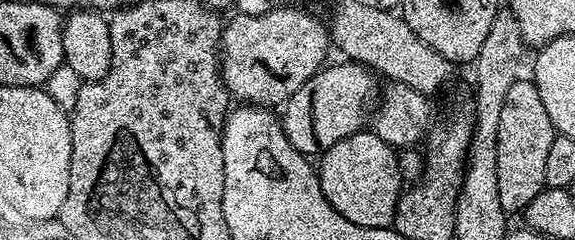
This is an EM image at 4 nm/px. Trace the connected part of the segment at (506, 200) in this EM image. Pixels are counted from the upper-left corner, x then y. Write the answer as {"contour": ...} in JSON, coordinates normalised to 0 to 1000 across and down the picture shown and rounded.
{"contour":[[[904,325],[890,342],[877,404],[877,458],[870,458],[870,542],[863,575],[863,792],[870,808],[870,858],[877,858],[882,892],[913,888],[918,842],[950,779],[946,704],[965,563],[963,513],[953,492],[953,458],[946,458],[939,375],[932,375],[927,329]]]}

